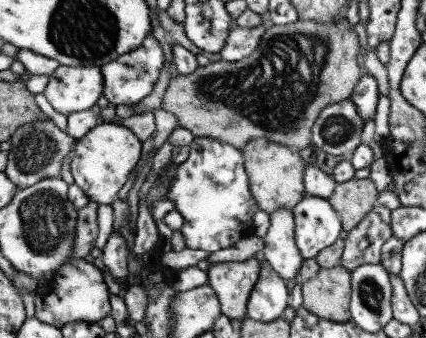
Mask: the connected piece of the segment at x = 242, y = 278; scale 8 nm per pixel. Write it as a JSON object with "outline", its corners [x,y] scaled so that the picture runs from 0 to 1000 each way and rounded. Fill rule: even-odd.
{"outline":[[[601,766],[538,772],[493,784],[491,846],[519,893],[519,920],[540,944],[568,953],[580,935],[580,893],[608,831]]]}

